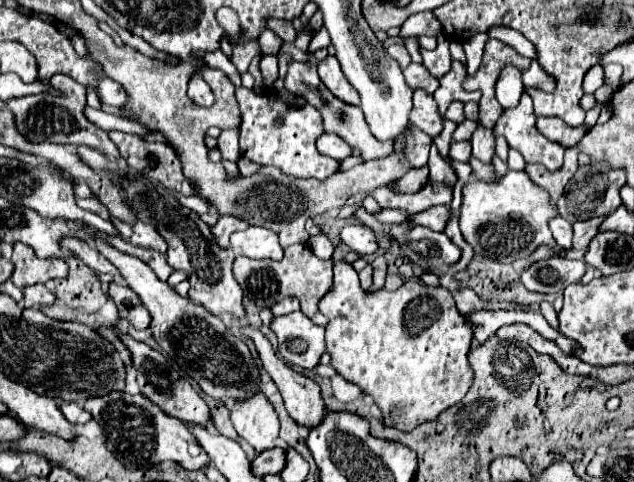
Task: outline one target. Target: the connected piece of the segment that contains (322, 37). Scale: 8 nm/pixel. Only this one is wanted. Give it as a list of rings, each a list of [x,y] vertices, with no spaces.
[[[324,27],[317,31],[312,37],[312,41],[308,46],[308,51],[311,55],[315,53],[316,50],[320,48],[327,48],[331,44],[328,32]]]

